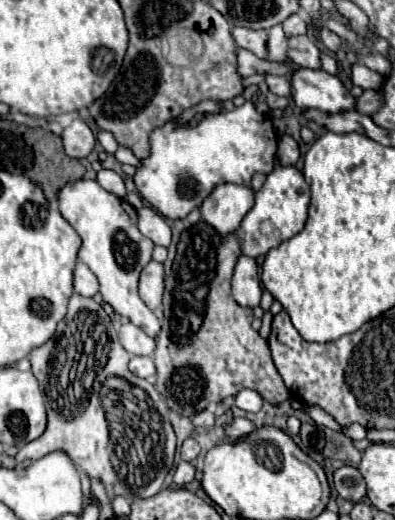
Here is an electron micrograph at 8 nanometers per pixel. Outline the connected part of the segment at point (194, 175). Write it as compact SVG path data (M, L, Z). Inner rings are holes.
M251 101L241 107L223 109L221 113L203 113L199 121L191 125L179 123L177 119L167 121L163 127L155 127L149 135L149 155L141 159L139 167L135 169L133 181L139 189L141 197L151 203L163 217L167 219L185 219L187 213L201 207L201 203L213 193L213 189L221 183L235 183L235 185L249 185L255 173L271 173L277 163L277 141L279 135L273 127L269 115L259 115Z

